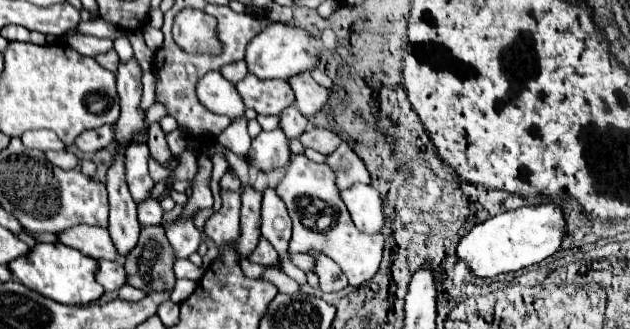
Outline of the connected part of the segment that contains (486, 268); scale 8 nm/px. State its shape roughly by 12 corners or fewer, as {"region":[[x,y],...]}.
{"region":[[557,205],[477,223],[457,245],[475,277],[541,263],[565,233]]}

